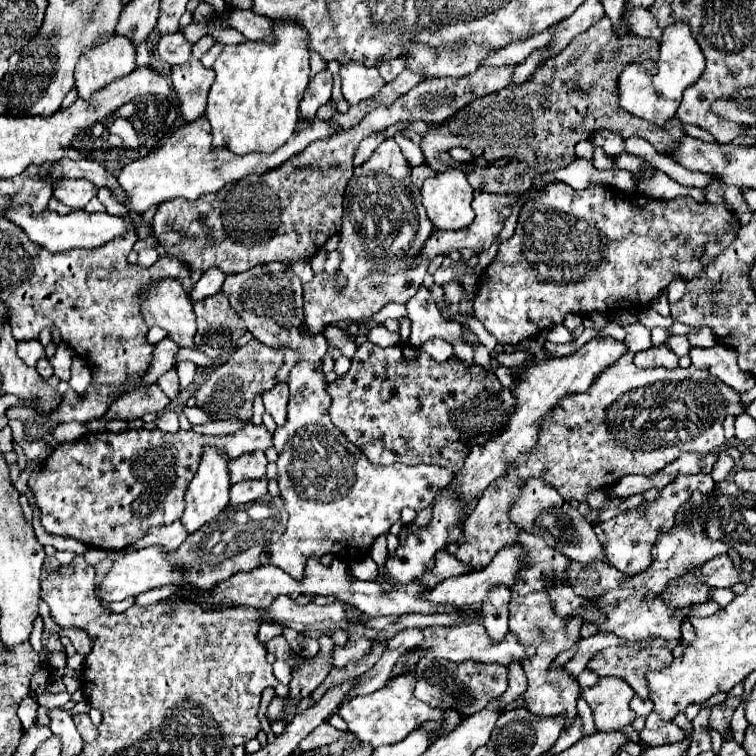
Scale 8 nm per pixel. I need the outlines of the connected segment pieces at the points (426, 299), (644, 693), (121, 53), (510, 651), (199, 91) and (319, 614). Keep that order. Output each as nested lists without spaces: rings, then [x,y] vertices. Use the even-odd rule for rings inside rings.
[[[421,287],[417,295],[405,303],[405,307],[407,317],[411,319],[411,345],[421,347],[427,339],[439,337],[451,343],[455,355],[461,361],[473,365],[473,349],[461,337],[461,323],[445,321],[425,287]]]
[[[658,638],[653,642],[653,647],[649,649],[639,649],[629,646],[612,646],[607,650],[599,651],[593,655],[593,659],[589,661],[589,671],[597,673],[599,677],[617,677],[629,683],[629,687],[637,693],[639,699],[649,699],[649,685],[647,685],[647,673],[651,671],[661,671],[663,667],[667,667],[667,663],[671,665],[673,661],[672,650],[682,642],[682,639],[667,641]]]
[[[111,35],[103,45],[83,51],[75,69],[75,89],[83,101],[91,101],[99,89],[125,77],[135,67],[135,45],[125,37]]]
[[[469,623],[469,625],[453,625],[453,627],[425,627],[423,629],[425,639],[421,641],[419,647],[429,649],[427,657],[431,659],[447,659],[447,661],[455,661],[461,663],[465,659],[469,661],[481,661],[481,663],[499,663],[509,667],[513,661],[523,663],[523,659],[535,655],[535,647],[525,647],[515,633],[507,633],[503,641],[493,641],[489,637],[489,633],[485,631],[483,625],[479,623]]]
[[[191,57],[187,63],[171,69],[171,83],[177,93],[181,115],[185,121],[195,121],[205,113],[207,91],[215,81],[215,71],[201,65],[199,59]]]
[[[279,595],[271,601],[267,609],[261,609],[261,623],[281,623],[293,627],[295,631],[315,631],[315,629],[345,629],[349,619],[345,617],[343,603],[333,603],[319,607],[315,603],[297,605],[295,599]]]

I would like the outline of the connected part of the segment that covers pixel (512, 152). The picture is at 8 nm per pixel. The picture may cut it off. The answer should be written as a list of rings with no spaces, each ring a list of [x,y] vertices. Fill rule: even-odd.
[[[607,17],[603,21],[597,21],[575,37],[559,55],[551,57],[541,69],[533,73],[531,79],[527,79],[521,85],[505,87],[501,91],[489,93],[485,97],[479,97],[471,103],[467,103],[463,109],[459,109],[451,119],[441,123],[439,127],[431,127],[421,137],[421,151],[425,157],[425,163],[433,171],[443,171],[447,167],[461,167],[467,173],[469,183],[475,191],[483,193],[519,193],[519,189],[529,187],[535,175],[551,173],[557,169],[567,167],[575,161],[575,145],[583,139],[589,139],[593,133],[601,129],[611,129],[619,133],[623,139],[637,135],[647,139],[659,153],[673,155],[669,149],[677,145],[677,139],[685,135],[683,123],[679,119],[673,119],[671,125],[665,125],[659,129],[657,125],[649,125],[641,117],[633,117],[619,105],[619,75],[631,61],[649,61],[655,59],[657,53],[657,41],[637,35],[623,35],[615,37],[611,31],[611,23]]]

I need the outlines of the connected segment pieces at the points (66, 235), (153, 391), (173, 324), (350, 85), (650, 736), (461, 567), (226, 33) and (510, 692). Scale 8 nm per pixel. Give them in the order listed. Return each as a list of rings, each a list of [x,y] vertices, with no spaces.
[[[13,209],[11,213],[3,213],[9,221],[19,225],[31,241],[43,245],[49,251],[69,251],[69,249],[97,249],[115,237],[123,237],[131,229],[135,229],[135,221],[129,217],[117,217],[109,213],[85,213],[85,211],[71,211],[69,215],[59,215],[53,211],[43,211],[33,215],[31,209]]]
[[[149,385],[147,389],[133,389],[129,393],[123,393],[123,397],[119,401],[111,403],[111,409],[95,421],[87,423],[87,431],[89,433],[99,433],[107,429],[107,423],[113,419],[125,419],[125,421],[133,421],[139,419],[147,413],[161,413],[165,411],[169,405],[169,399],[165,397],[165,393],[161,391],[161,387]]]
[[[161,281],[157,287],[149,289],[143,301],[143,317],[149,327],[157,325],[167,331],[167,337],[179,347],[197,349],[195,345],[195,313],[193,303],[183,293],[179,281]]]
[[[347,63],[341,69],[343,81],[343,97],[353,105],[363,99],[369,99],[385,85],[385,79],[379,75],[377,69],[361,67],[359,63]]]
[[[653,711],[645,719],[645,727],[639,733],[639,739],[647,745],[669,745],[669,743],[683,741],[685,733],[673,721],[659,719],[659,715]]]
[[[447,549],[439,551],[435,557],[435,569],[431,573],[425,573],[419,583],[427,585],[427,587],[435,587],[441,581],[449,579],[449,577],[457,577],[457,575],[465,575],[469,573],[473,567],[469,563],[459,561],[455,555],[451,555]]]
[[[213,17],[209,21],[209,33],[219,41],[219,43],[247,43],[248,39],[245,35],[241,35],[239,31],[235,29],[223,29],[221,27],[221,19],[219,17]]]
[[[511,665],[511,669],[509,669],[509,687],[501,695],[503,703],[513,701],[515,697],[521,697],[525,693],[525,689],[527,689],[527,679],[525,679],[525,673],[523,673],[521,665]]]

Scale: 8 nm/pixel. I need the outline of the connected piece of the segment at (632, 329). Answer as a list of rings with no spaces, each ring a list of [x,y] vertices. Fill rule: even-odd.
[[[640,323],[627,325],[623,328],[626,331],[624,342],[628,347],[643,348],[643,350],[652,347],[649,328]],[[636,340],[639,340],[639,342],[636,342]]]

